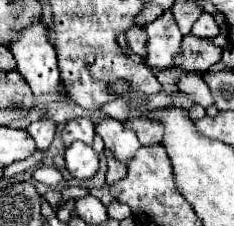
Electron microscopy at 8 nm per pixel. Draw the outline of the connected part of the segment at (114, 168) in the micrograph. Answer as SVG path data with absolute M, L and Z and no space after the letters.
M105 149L105 157L107 157L107 165L109 165L109 171L107 171L107 185L113 185L115 181L123 179L125 173L127 173L127 165L125 163L117 163L117 159L113 159L113 153L109 149Z

